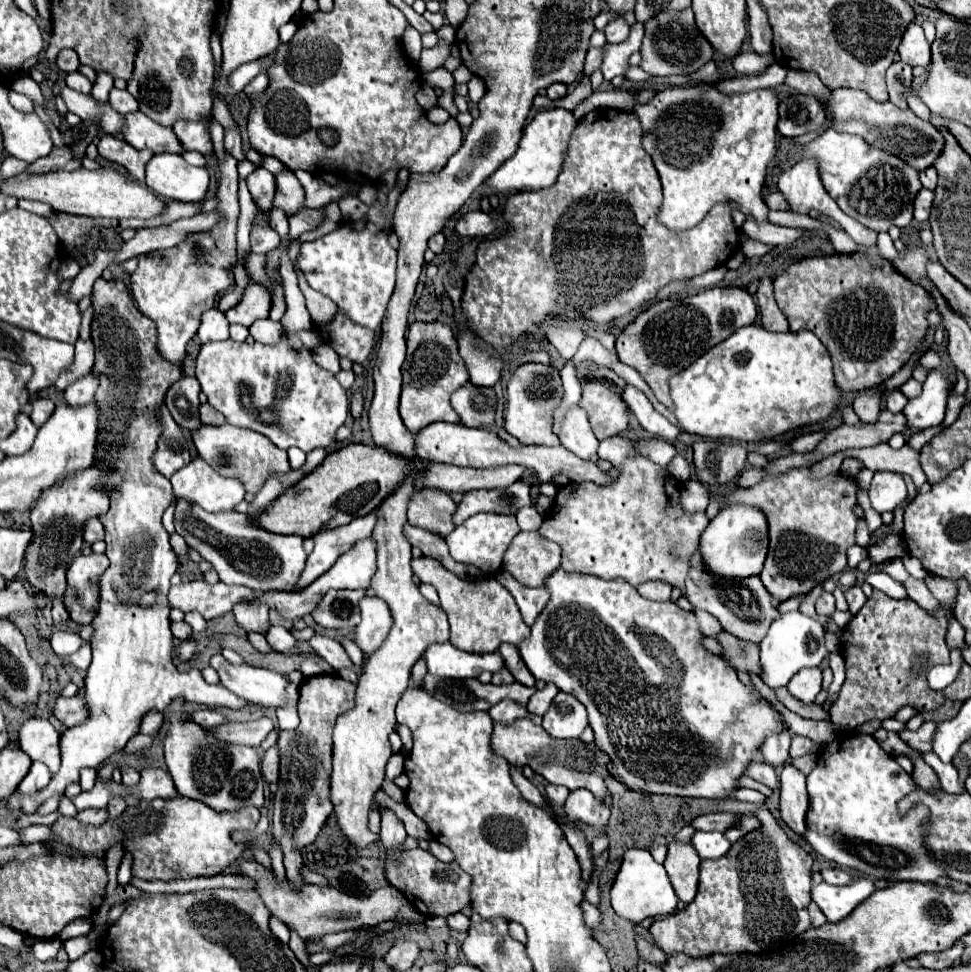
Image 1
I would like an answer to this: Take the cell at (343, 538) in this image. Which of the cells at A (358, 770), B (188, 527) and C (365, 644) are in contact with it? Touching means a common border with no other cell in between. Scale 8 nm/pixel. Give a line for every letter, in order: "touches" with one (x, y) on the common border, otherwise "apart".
A: touches (376, 524)
B: touches (301, 572)
C: apart

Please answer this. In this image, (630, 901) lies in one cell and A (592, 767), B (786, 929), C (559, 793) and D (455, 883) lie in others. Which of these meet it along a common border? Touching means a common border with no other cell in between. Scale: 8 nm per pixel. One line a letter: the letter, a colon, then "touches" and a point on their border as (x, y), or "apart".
A: apart
B: touches (666, 915)
C: apart
D: apart

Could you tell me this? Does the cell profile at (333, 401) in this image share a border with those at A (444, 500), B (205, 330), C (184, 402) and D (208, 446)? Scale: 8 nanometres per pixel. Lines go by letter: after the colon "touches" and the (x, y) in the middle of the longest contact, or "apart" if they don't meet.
A: apart
B: touches (214, 341)
C: touches (198, 382)
D: touches (259, 433)

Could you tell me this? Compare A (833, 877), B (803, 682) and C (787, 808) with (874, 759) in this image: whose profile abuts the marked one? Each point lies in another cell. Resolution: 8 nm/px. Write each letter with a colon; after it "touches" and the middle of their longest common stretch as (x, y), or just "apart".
A: touches (838, 866)
B: apart
C: touches (808, 806)

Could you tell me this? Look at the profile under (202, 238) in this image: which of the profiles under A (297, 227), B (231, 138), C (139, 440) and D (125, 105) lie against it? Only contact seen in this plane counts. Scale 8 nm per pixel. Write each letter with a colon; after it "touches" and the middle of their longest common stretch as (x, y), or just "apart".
A: apart
B: touches (233, 157)
C: touches (155, 327)
D: apart

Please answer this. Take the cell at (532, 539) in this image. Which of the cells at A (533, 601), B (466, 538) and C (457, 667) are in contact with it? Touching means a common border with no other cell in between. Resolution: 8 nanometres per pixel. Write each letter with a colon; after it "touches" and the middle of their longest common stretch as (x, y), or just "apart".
A: touches (520, 582)
B: touches (507, 548)
C: apart

